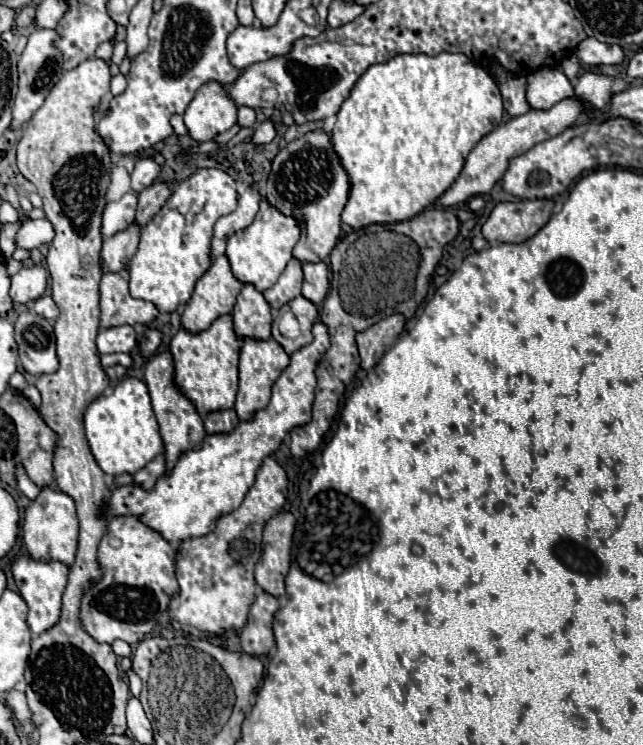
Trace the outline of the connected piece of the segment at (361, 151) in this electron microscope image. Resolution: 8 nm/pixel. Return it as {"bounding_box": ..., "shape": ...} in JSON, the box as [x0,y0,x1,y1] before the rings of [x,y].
{"bounding_box":[331,52,503,228],"shape":[[[441,52],[437,56],[425,56],[425,54],[399,54],[383,64],[373,64],[367,68],[367,72],[357,80],[357,84],[353,86],[349,98],[343,102],[341,110],[337,112],[337,124],[331,130],[331,140],[335,146],[335,152],[339,154],[339,158],[343,158],[343,168],[347,170],[349,178],[351,178],[351,194],[349,194],[349,202],[341,214],[341,220],[353,228],[365,228],[369,224],[391,224],[391,222],[403,222],[407,218],[413,218],[415,214],[423,212],[425,208],[429,208],[431,204],[435,204],[435,200],[455,182],[455,178],[459,176],[467,154],[471,152],[471,148],[487,134],[493,130],[493,126],[501,124],[503,118],[503,98],[501,92],[493,80],[493,76],[481,68],[479,64],[471,62],[465,54],[449,54],[449,52]]]}

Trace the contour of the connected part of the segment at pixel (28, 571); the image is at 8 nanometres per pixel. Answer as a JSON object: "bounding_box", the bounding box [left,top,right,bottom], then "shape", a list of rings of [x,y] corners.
{"bounding_box":[13,556,69,634],"shape":[[[19,556],[13,564],[13,578],[15,584],[19,588],[19,594],[23,596],[23,600],[29,606],[29,614],[27,614],[27,624],[31,628],[33,634],[41,634],[45,630],[49,630],[57,620],[59,620],[59,610],[61,610],[61,596],[65,592],[67,586],[67,574],[69,574],[69,566],[57,560],[51,562],[41,562],[41,560],[33,560],[31,556]]]}

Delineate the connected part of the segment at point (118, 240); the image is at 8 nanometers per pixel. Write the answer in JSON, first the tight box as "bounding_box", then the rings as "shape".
{"bounding_box":[101,224,139,272],"shape":[[[131,224],[127,230],[107,238],[103,242],[103,250],[101,250],[103,272],[125,270],[137,250],[137,242],[139,242],[139,228],[135,224]]]}

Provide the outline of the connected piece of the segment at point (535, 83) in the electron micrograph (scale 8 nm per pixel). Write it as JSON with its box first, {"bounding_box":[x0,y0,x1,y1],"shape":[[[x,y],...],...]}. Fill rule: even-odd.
{"bounding_box":[527,68,577,110],"shape":[[[543,68],[529,76],[527,100],[535,110],[549,110],[565,98],[577,98],[573,84],[559,68]]]}

